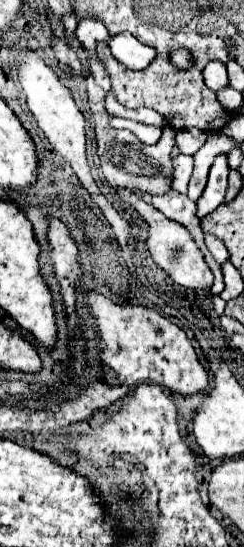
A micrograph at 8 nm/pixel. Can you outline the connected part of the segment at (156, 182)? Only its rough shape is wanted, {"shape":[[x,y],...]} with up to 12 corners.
{"shape":[[87,75],[101,171],[111,187],[169,191],[175,131],[149,147],[113,129]]}

